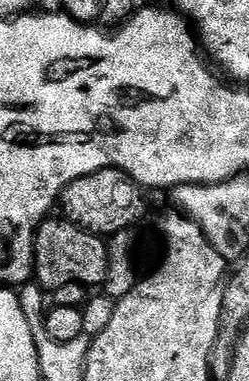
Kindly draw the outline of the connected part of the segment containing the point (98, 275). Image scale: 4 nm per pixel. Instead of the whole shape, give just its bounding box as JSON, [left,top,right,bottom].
[33,218,111,289]

